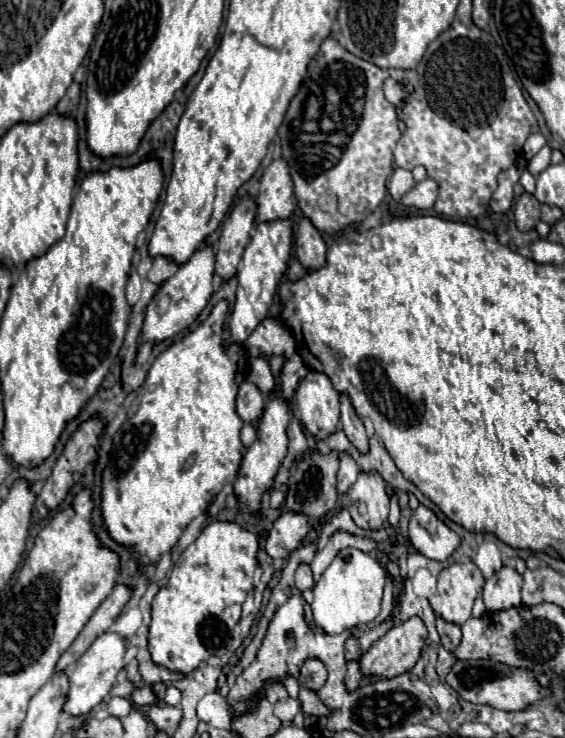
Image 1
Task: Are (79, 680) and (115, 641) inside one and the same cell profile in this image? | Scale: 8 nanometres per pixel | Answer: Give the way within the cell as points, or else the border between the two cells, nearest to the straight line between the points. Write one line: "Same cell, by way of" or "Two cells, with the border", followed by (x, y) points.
Same cell, by way of (96, 658)

